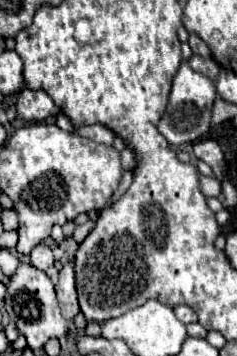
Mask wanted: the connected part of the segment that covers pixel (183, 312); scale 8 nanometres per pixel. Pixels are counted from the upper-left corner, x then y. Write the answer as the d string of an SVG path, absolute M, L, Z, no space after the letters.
M175 306L173 308L175 316L183 322L183 324L189 324L189 322L197 322L197 314L189 308L189 306Z

